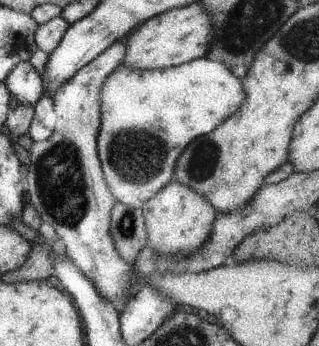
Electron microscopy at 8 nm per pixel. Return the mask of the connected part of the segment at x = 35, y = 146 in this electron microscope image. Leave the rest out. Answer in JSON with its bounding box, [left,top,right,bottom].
[26,41,137,307]

